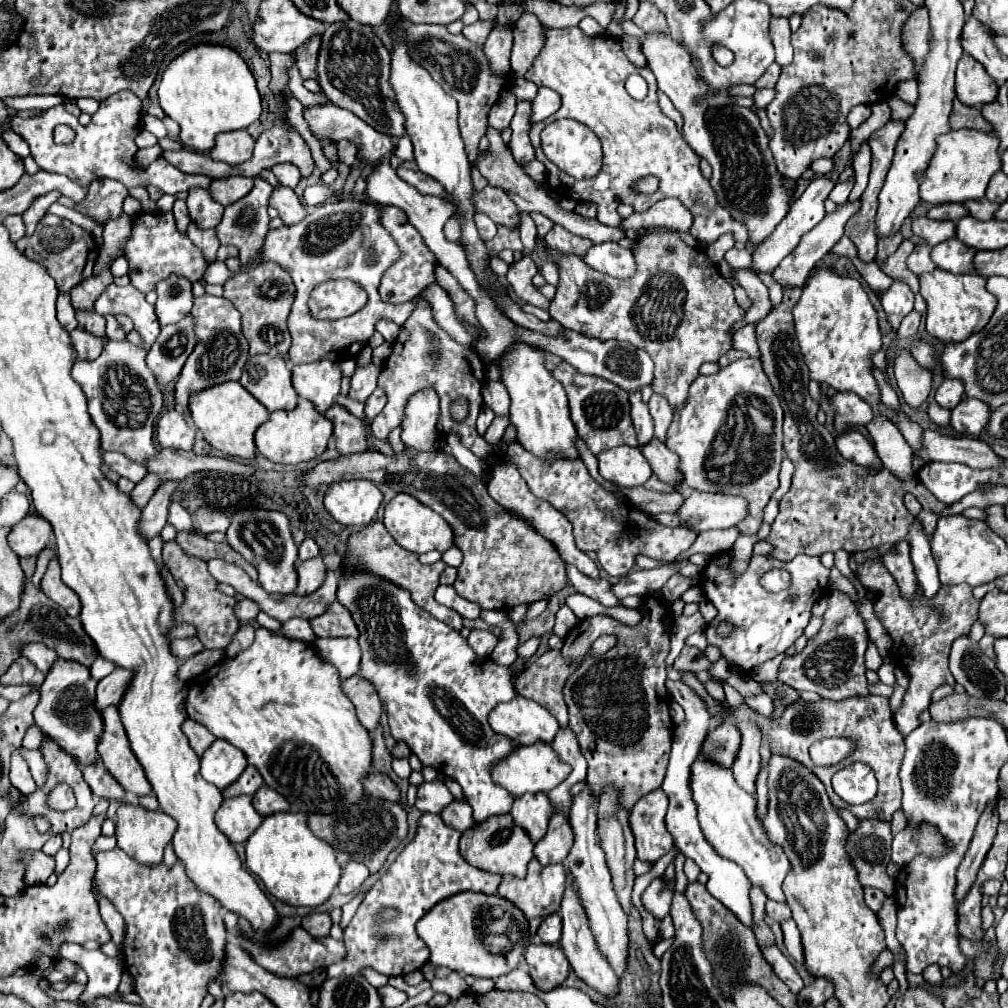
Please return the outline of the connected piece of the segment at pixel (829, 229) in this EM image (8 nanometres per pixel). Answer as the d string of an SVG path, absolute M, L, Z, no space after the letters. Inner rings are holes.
M860 199L858 201L846 201L842 205L836 205L836 211L826 215L810 233L806 233L798 247L794 249L794 253L790 253L788 257L784 257L784 261L774 269L772 277L780 283L780 285L796 285L796 287L802 287L810 275L810 271L820 263L820 259L840 241L840 237L844 235L844 227L846 227L846 221L858 211L858 205L860 205Z

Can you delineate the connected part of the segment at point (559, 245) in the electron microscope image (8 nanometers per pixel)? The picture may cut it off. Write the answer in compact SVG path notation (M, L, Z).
M554 225L554 227L548 231L548 235L546 235L544 241L546 241L548 247L552 247L554 251L566 253L566 255L576 255L576 257L580 257L580 259L582 259L582 253L586 253L586 249L590 249L590 245L594 245L594 243L586 241L584 237L576 237L576 235L572 235L572 233L568 233L568 231L566 231L564 227L560 227L560 225Z

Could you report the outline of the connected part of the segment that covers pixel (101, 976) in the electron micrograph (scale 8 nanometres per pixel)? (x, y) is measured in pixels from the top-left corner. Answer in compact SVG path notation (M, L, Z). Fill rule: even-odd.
M66 943L60 948L63 959L77 963L86 971L88 983L80 1001L84 1005L92 1003L92 999L104 995L110 997L118 989L118 981L122 981L122 967L118 957L108 957L100 949L87 950L79 944Z

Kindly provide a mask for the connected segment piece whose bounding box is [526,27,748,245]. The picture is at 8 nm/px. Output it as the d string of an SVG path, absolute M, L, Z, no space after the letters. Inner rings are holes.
M580 27L568 29L544 29L544 47L534 59L532 67L526 73L526 79L534 81L538 87L550 87L562 97L562 107L552 117L536 123L530 129L530 141L536 149L536 159L546 165L546 181L548 189L560 197L574 199L578 203L590 201L598 205L598 219L610 227L620 225L620 217L616 207L620 203L632 205L636 211L646 211L654 203L676 197L686 209L690 209L694 217L694 225L690 227L690 235L698 243L714 243L720 235L732 233L736 243L744 243L748 239L746 225L732 219L726 209L722 209L716 201L716 195L708 183L708 179L700 171L700 157L682 141L676 123L662 113L656 99L656 81L650 67L636 67L624 55L620 39L596 35L586 35ZM630 73L638 73L648 81L648 97L642 101L632 99L626 89L626 77ZM562 117L576 119L588 125L602 143L604 165L594 179L575 180L568 177L564 171L556 171L556 165L546 159L540 147L542 129ZM644 177L656 177L660 187L652 195L634 193L634 185Z

